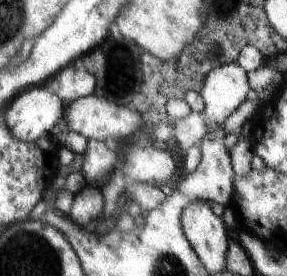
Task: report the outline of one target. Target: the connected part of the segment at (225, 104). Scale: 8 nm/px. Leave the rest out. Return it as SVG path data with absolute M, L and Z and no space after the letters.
M236 61L217 66L207 74L204 86L200 91L201 97L204 99L202 114L208 131L207 135L213 134L217 128L222 127L227 117L247 99L249 89L247 72Z

